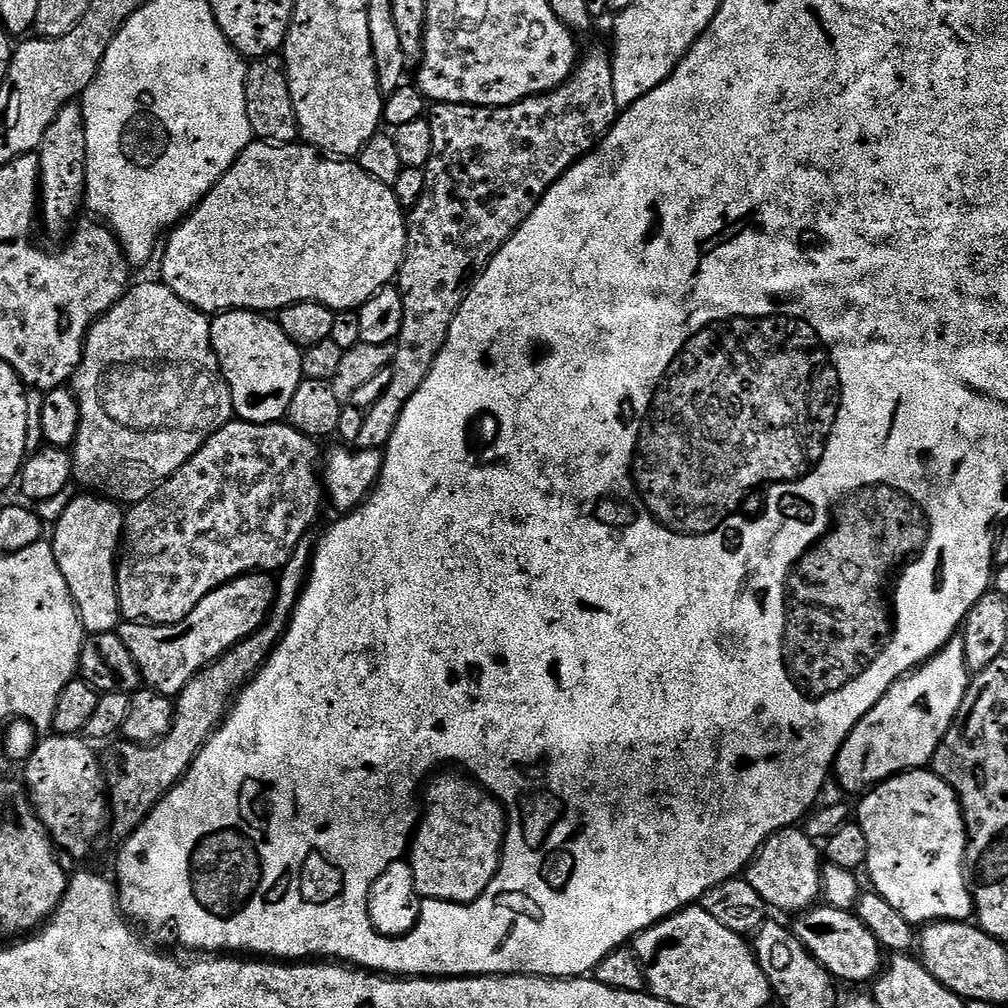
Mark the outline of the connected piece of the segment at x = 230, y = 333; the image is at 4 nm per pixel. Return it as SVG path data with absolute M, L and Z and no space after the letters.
M222 312L211 317L212 349L220 363L224 381L232 391L232 411L251 424L274 424L288 415L290 398L305 379L302 350L280 328L271 315L259 312Z

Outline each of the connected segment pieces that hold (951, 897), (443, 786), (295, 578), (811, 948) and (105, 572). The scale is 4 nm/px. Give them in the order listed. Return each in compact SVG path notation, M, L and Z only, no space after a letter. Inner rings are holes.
M913 770L911 772L901 772L899 776L891 776L889 780L863 793L861 800L864 801L860 804L858 823L862 834L866 834L866 846L868 847L866 873L868 872L869 878L872 879L871 887L878 895L886 898L886 902L890 902L890 906L894 906L894 910L898 910L898 914L902 914L902 918L906 918L913 926L927 926L941 920L967 921L974 912L972 889L964 863L964 852L968 849L968 829L964 827L964 814L955 790L941 776L936 775L931 770Z
M442 773L425 787L408 863L421 899L469 904L485 892L500 868L507 817L503 805L475 781L461 773Z
M309 534L303 536L283 568L279 569L276 580L276 599L272 601L272 611L254 634L235 644L226 654L222 654L213 664L203 668L186 687L175 697L172 709L172 725L164 736L154 744L133 744L131 742L112 742L102 752L102 771L106 785L106 799L110 809L110 828L123 834L131 834L148 817L148 813L165 792L188 772L196 760L196 755L204 748L212 733L220 727L230 711L239 691L256 676L260 667L288 629L292 611L300 601L300 593L308 582L312 562L312 553L316 550L317 537Z
M813 906L795 917L796 924L791 925L792 933L802 942L802 946L821 966L837 981L845 980L848 984L864 984L875 981L882 971L882 949L880 943L870 934L858 917L846 910L834 910L827 906Z
M80 494L77 495L66 506L66 510L60 515L59 520L55 521L54 528L56 533L50 536L50 543L54 550L54 558L58 562L58 570L62 570L62 578L66 578L66 586L70 588L70 594L74 598L76 603L76 609L80 615L80 621L84 623L85 633L95 634L98 632L116 632L122 623L122 617L120 614L120 603L118 602L118 590L116 589L116 561L118 559L118 553L120 551L120 538L124 534L124 513L125 509L121 505L117 504L115 500L105 500L95 494Z

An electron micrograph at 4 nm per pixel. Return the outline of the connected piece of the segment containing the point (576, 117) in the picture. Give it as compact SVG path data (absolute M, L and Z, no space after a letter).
M607 47L592 48L585 56L583 53L572 77L560 88L528 96L505 108L479 108L473 104L431 105L427 121L434 130L434 150L424 169L426 190L406 216L408 241L398 277L402 294L402 330L394 341L396 353L390 369L390 386L386 386L382 398L378 398L366 412L366 422L362 422L362 430L354 441L356 448L387 448L394 426L398 426L398 418L402 410L406 410L406 402L418 394L418 386L426 382L438 354L445 347L450 326L472 287L472 281L518 231L522 222L526 222L554 181L607 136L617 115L612 58Z

